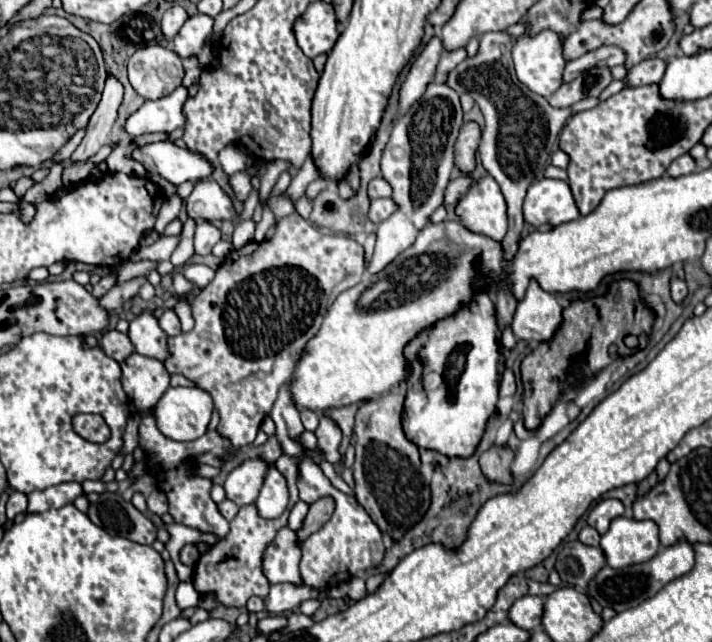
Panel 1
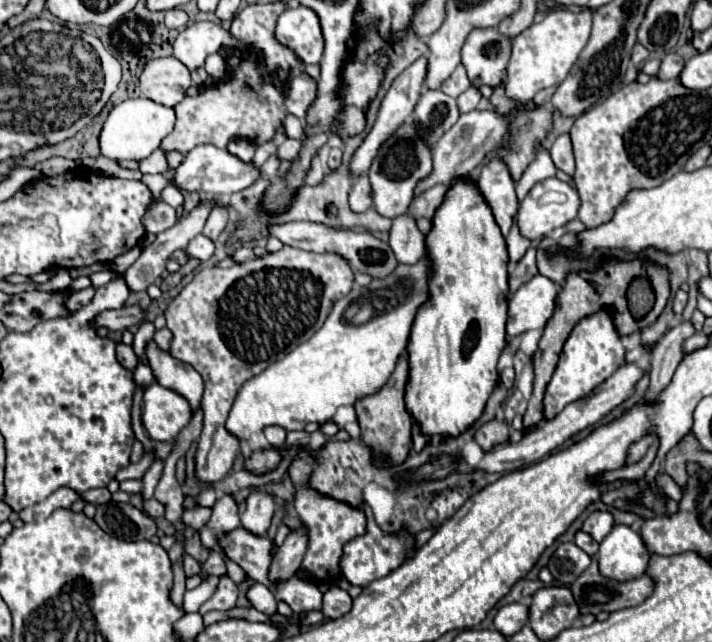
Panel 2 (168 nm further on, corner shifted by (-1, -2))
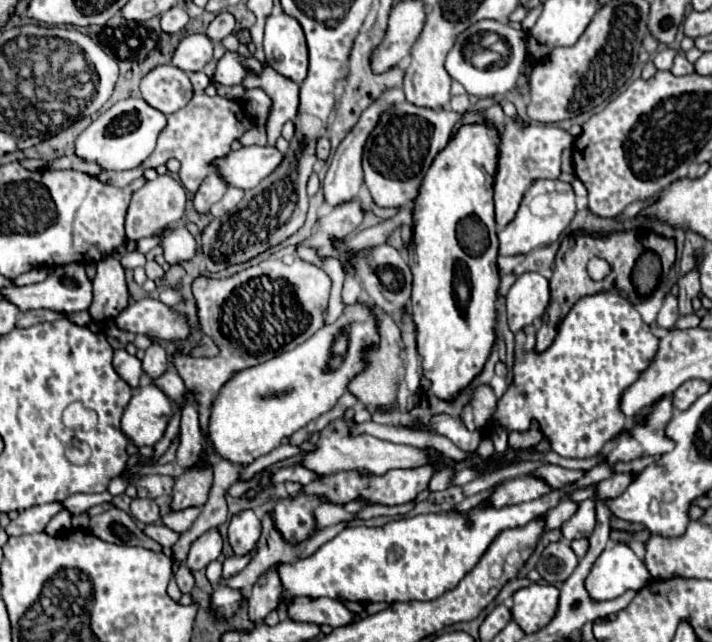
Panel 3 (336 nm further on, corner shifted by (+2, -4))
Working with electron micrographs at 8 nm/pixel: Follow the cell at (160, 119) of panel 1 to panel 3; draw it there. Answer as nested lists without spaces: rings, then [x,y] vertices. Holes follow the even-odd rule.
[[[129,97],[123,101],[117,101],[111,109],[107,109],[97,121],[93,121],[77,139],[75,139],[75,155],[83,161],[89,163],[97,163],[101,169],[105,171],[125,171],[125,169],[135,169],[139,167],[155,149],[155,141],[159,137],[159,133],[165,129],[167,119],[161,111],[153,109],[149,103],[145,103],[141,97]],[[117,115],[133,115],[137,119],[137,127],[135,131],[123,135],[123,137],[111,137],[107,135],[107,125],[111,125],[111,121]]]

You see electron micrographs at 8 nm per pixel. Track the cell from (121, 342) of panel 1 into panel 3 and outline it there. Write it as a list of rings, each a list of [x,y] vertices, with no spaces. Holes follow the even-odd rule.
[[[117,349],[113,355],[113,367],[133,389],[139,387],[139,377],[143,371],[141,361],[135,355],[129,355],[125,349]]]

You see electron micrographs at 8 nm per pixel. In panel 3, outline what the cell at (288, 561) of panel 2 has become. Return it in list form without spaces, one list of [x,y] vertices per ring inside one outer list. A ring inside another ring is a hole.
[[[271,567],[265,571],[257,583],[253,585],[253,591],[249,595],[249,619],[251,623],[263,623],[263,619],[277,609],[281,597],[281,581],[277,575],[277,569]]]

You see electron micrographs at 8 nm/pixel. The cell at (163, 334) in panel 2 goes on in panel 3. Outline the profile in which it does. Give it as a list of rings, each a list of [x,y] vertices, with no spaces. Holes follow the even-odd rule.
[[[153,343],[147,351],[145,351],[145,357],[141,359],[141,367],[143,371],[151,377],[151,379],[157,379],[165,373],[167,369],[167,355],[165,355],[165,349],[159,345],[159,343]]]

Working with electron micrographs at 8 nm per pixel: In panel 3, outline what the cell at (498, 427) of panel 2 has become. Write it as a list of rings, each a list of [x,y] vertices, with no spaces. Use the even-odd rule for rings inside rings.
[[[479,385],[471,395],[469,405],[465,405],[461,411],[461,419],[465,427],[467,429],[485,429],[493,415],[495,403],[497,403],[495,391],[489,385]]]

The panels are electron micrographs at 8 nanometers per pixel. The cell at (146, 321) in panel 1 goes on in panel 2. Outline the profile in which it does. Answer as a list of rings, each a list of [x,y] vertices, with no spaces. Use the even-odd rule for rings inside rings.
[[[148,341],[146,345],[146,359],[154,371],[156,381],[168,389],[178,391],[182,397],[188,399],[192,411],[196,411],[204,391],[204,383],[198,371],[174,359],[168,351],[158,351],[158,347],[154,347],[154,341]]]

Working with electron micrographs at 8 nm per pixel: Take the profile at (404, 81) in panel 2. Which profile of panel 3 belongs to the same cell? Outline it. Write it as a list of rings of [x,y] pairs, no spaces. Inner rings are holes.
[[[385,95],[375,101],[369,109],[363,111],[363,115],[359,117],[357,125],[347,133],[347,137],[339,143],[335,155],[331,157],[331,165],[329,165],[329,171],[325,175],[325,181],[323,181],[323,195],[325,195],[325,203],[329,207],[337,207],[341,203],[347,203],[347,201],[353,201],[359,193],[359,187],[363,183],[363,169],[361,169],[361,155],[363,155],[363,145],[371,133],[371,129],[377,125],[379,121],[379,115],[383,113],[383,101],[385,101]]]

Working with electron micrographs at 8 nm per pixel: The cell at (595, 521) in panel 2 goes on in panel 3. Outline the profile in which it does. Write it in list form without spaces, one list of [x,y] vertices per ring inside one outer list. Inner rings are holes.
[[[585,499],[579,503],[575,515],[561,525],[561,533],[567,541],[575,541],[581,537],[589,537],[595,527],[595,503],[591,499]]]

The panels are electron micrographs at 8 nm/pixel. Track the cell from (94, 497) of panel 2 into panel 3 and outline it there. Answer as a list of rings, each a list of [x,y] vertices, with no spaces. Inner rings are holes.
[[[77,493],[77,495],[71,495],[67,497],[61,505],[71,513],[71,515],[79,515],[79,513],[85,513],[89,507],[93,505],[101,505],[101,503],[109,503],[113,497],[111,493],[95,493],[95,495],[85,495],[85,493]]]

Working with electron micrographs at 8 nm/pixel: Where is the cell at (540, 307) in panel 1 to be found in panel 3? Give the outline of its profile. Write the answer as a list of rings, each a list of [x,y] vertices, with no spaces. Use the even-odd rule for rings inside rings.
[[[523,273],[517,277],[517,281],[513,283],[513,287],[509,289],[507,297],[507,321],[509,321],[509,329],[513,333],[521,331],[523,327],[531,325],[535,317],[541,317],[543,311],[547,309],[547,303],[549,303],[549,281],[541,275],[541,273]]]

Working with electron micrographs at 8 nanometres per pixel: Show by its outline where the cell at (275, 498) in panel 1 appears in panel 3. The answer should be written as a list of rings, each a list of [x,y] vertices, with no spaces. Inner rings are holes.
[[[247,509],[229,521],[229,545],[235,555],[247,555],[255,549],[261,535],[261,521]]]

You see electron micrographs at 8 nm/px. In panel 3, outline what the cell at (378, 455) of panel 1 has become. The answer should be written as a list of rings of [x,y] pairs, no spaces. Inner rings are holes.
[[[377,305],[371,307],[371,313],[377,321],[377,329],[379,329],[379,345],[375,347],[367,347],[363,353],[363,361],[365,361],[365,369],[361,373],[357,373],[351,381],[349,381],[349,391],[353,395],[357,395],[357,399],[371,407],[385,407],[389,409],[395,401],[397,401],[397,389],[395,389],[395,377],[397,377],[397,369],[401,365],[401,331],[397,327],[397,323],[385,313],[381,311]]]

